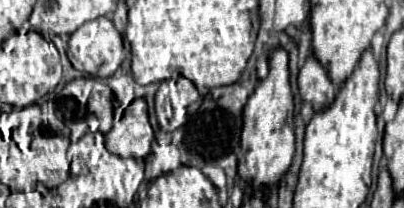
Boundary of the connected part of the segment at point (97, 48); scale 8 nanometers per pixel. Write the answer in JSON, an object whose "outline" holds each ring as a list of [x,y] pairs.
{"outline":[[[103,16],[85,22],[71,34],[67,56],[77,70],[95,78],[109,78],[125,58],[123,38],[113,22]]]}

